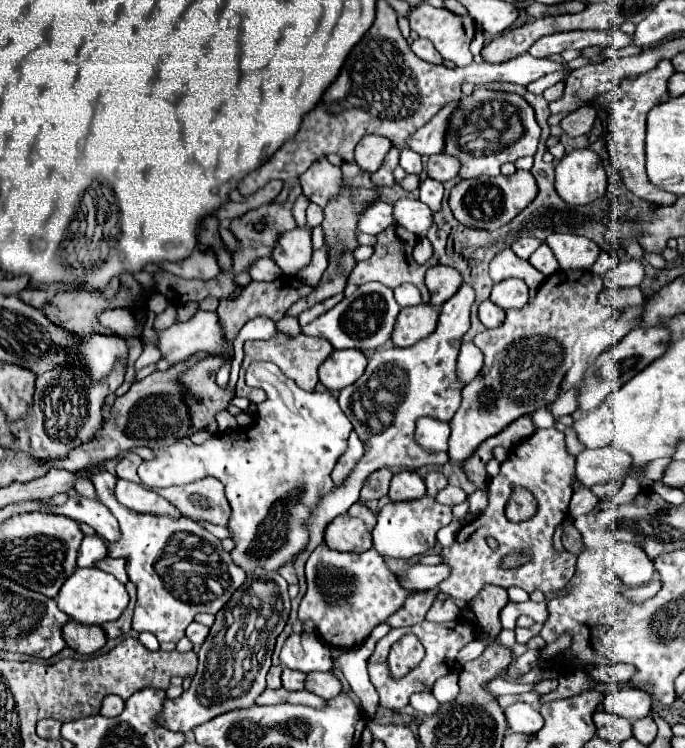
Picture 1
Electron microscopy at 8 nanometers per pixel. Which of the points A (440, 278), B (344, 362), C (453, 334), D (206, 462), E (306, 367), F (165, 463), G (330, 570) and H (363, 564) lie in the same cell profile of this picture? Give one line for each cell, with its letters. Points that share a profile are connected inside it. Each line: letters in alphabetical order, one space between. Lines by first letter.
A
B
C
D F
E
G H

